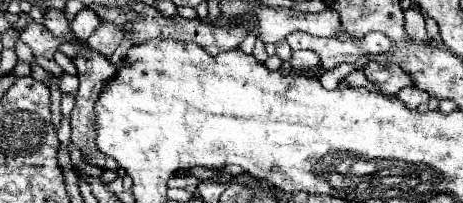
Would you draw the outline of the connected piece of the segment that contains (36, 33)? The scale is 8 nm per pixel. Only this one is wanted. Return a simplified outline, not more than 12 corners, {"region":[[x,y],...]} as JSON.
{"region":[[31,21],[21,41],[33,49],[35,61],[55,77],[63,69],[53,53],[65,43]]}

